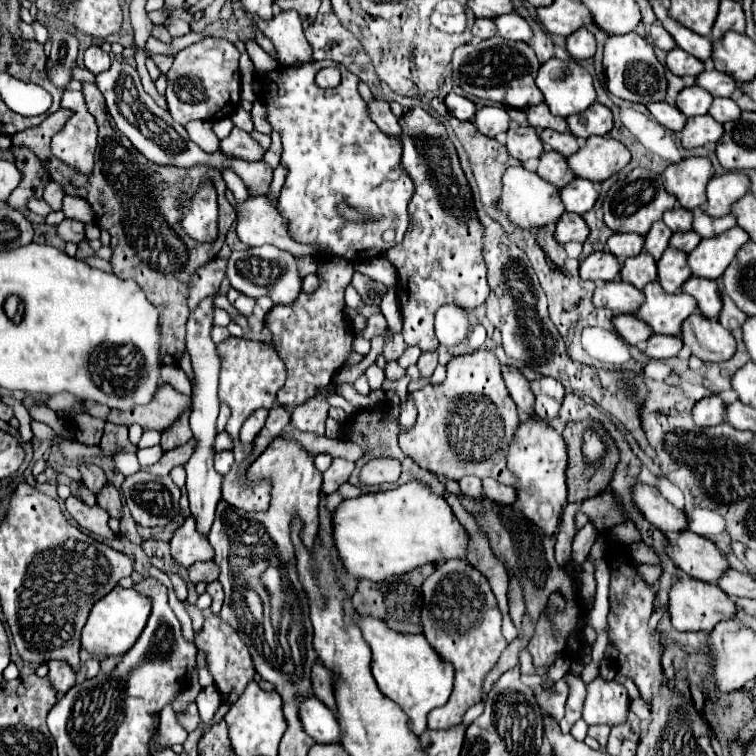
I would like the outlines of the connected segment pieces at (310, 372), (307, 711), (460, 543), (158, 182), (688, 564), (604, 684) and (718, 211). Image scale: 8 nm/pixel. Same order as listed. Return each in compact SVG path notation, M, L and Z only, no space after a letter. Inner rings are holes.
M323 259L317 269L323 283L315 293L302 292L295 305L275 305L269 311L265 327L271 331L273 347L287 365L287 383L277 393L281 405L297 407L311 399L319 387L333 381L333 375L343 367L347 355L353 351L353 333L343 315L343 291L351 283L353 273L353 265L347 259Z
M309 695L309 699L301 699L301 703L297 703L297 709L307 735L311 735L317 743L339 743L339 723L333 711L327 709L315 695Z
M409 481L391 491L367 493L357 499L345 499L333 513L335 523L335 545L343 559L349 575L369 581L385 581L393 575L407 573L425 563L445 563L449 559L467 559L469 553L469 531L459 523L453 509L445 497L431 493L431 489L421 481Z
M83 83L81 93L85 95L87 109L95 117L101 131L99 169L91 171L91 175L81 175L81 171L65 167L65 163L49 153L51 137L61 131L67 119L73 115L67 109L51 113L37 127L29 127L29 131L13 135L11 141L13 145L25 145L33 149L47 167L51 179L61 183L67 195L83 197L91 203L97 225L111 233L113 255L109 263L113 267L113 273L121 279L137 281L147 299L159 309L161 363L179 365L179 359L185 353L185 323L189 315L189 307L185 307L185 291L189 291L189 275L197 271L197 267L203 267L205 263L215 259L223 245L223 241L197 243L195 239L189 239L189 235L185 235L181 227L181 209L193 199L193 195L205 181L211 181L217 195L225 197L225 181L217 169L209 169L207 165L197 165L193 173L193 169L177 169L151 163L131 145L125 135L121 135L121 141L111 141L115 137L115 127L111 125L109 113L105 111L101 91L95 83ZM167 235L173 235L173 243L167 241Z
M693 531L667 533L669 557L675 565L691 575L693 579L715 583L721 579L725 569L729 569L727 557L717 549L717 545Z
M597 677L587 685L587 699L583 707L583 719L587 725L621 725L629 715L627 689L615 681Z
M731 171L721 177L713 177L707 185L707 213L711 217L723 217L731 213L733 203L749 193L749 177L741 171Z

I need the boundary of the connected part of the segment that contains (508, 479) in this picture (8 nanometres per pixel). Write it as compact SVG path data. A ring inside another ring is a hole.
M479 349L453 357L447 363L447 379L441 385L427 385L409 393L409 397L417 407L417 421L409 431L401 433L399 447L421 469L445 475L453 481L475 475L479 479L493 477L505 485L517 483L507 469L505 451L519 425L519 417L493 351Z

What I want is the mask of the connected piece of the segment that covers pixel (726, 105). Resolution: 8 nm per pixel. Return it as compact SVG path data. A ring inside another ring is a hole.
M717 97L709 109L709 115L719 121L719 123L727 123L727 121L733 121L733 119L739 119L741 115L741 109L737 107L737 103L733 99L721 99Z

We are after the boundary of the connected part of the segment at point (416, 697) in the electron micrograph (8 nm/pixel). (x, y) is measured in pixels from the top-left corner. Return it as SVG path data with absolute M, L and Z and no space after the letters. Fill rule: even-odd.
M355 615L355 619L363 631L365 641L371 645L371 671L381 693L407 713L413 733L421 735L427 729L427 713L435 707L445 705L453 691L453 665L445 663L423 635L401 635L373 617Z

